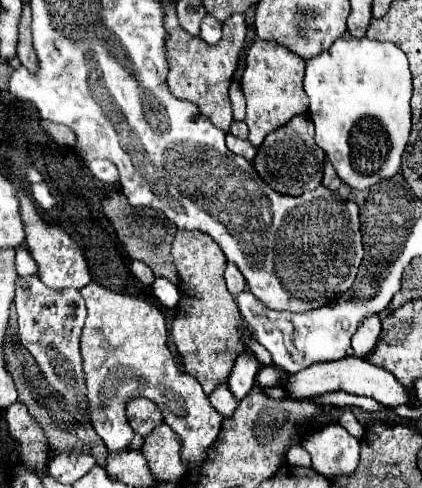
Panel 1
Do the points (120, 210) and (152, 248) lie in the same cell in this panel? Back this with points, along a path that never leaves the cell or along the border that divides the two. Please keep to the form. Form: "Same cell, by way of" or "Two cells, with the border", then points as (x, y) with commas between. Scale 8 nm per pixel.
Same cell, by way of (139, 229)

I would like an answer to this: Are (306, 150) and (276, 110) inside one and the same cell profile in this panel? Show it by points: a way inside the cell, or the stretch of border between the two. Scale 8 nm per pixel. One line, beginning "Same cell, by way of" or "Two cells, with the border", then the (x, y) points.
Two cells, with the border (257, 147), (262, 145), (264, 138), (270, 132), (285, 126), (294, 116), (308, 112)

